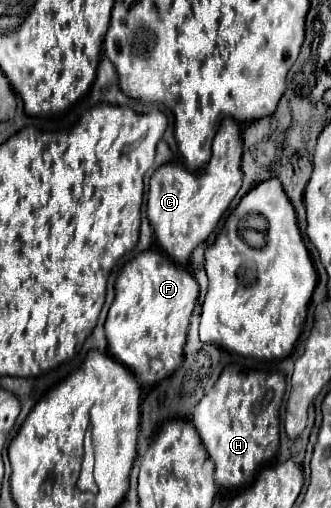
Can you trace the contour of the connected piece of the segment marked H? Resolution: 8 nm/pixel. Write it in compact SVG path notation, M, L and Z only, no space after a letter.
M229 365L219 375L219 381L193 409L193 425L207 447L209 457L215 463L215 481L223 487L249 487L255 479L255 471L277 457L279 449L279 407L285 395L285 375L283 373L247 373L243 375L235 365Z

